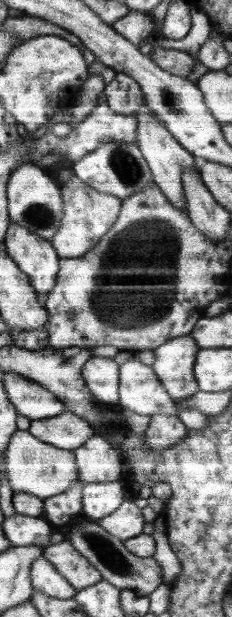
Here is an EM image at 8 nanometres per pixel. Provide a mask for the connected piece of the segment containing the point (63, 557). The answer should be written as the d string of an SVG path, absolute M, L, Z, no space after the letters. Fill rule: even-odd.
M68 539L45 547L42 556L51 561L77 591L92 588L104 579L96 566Z

